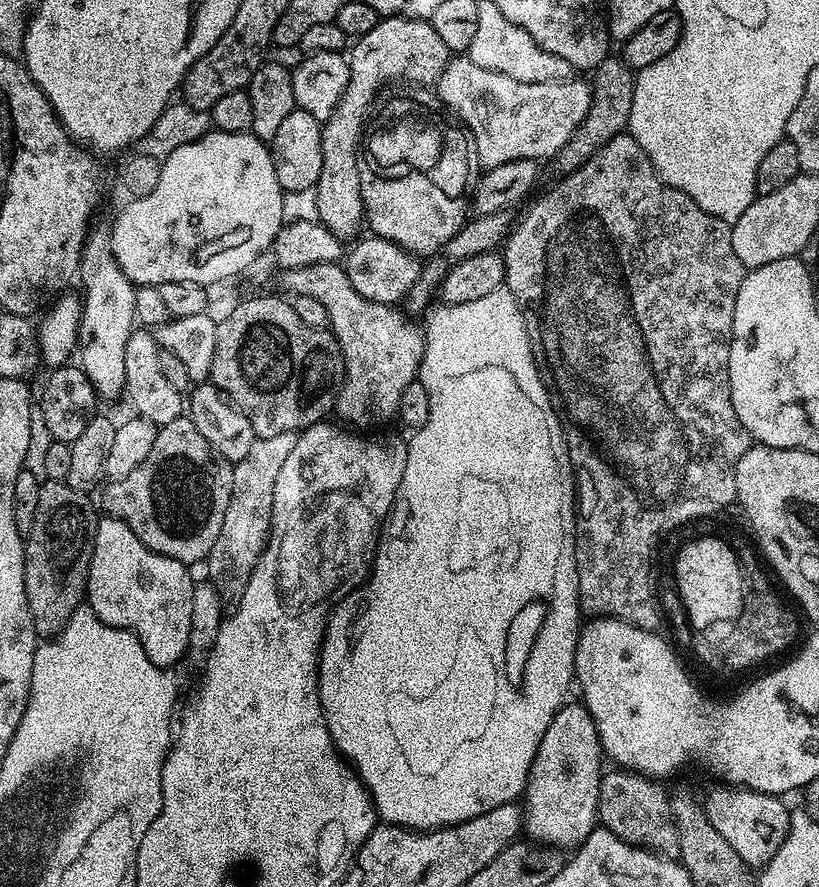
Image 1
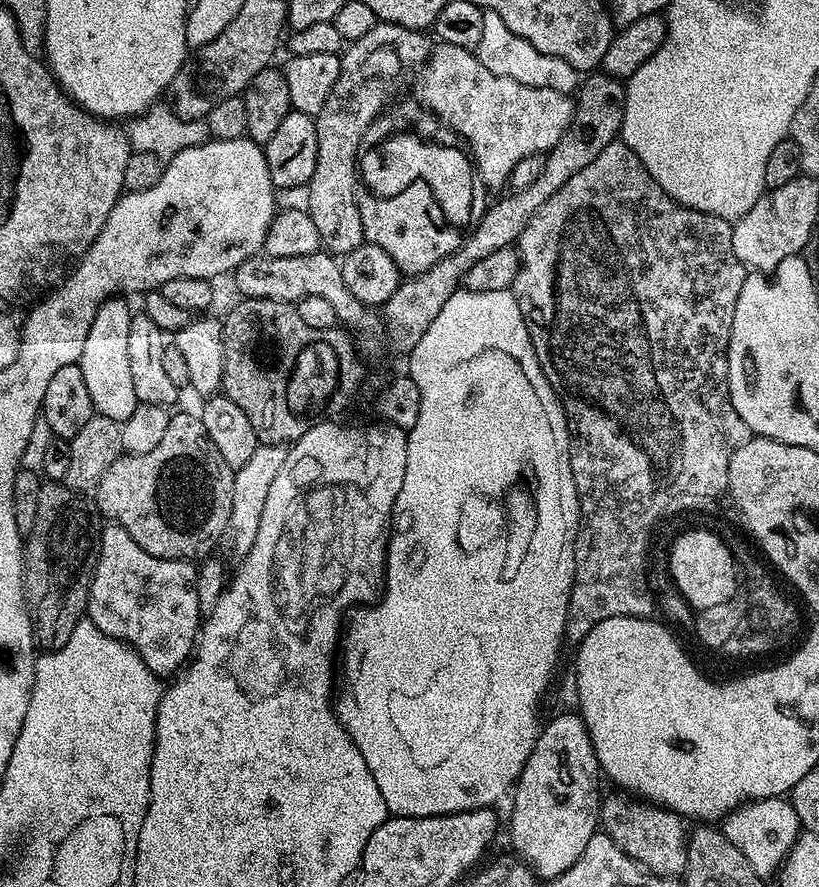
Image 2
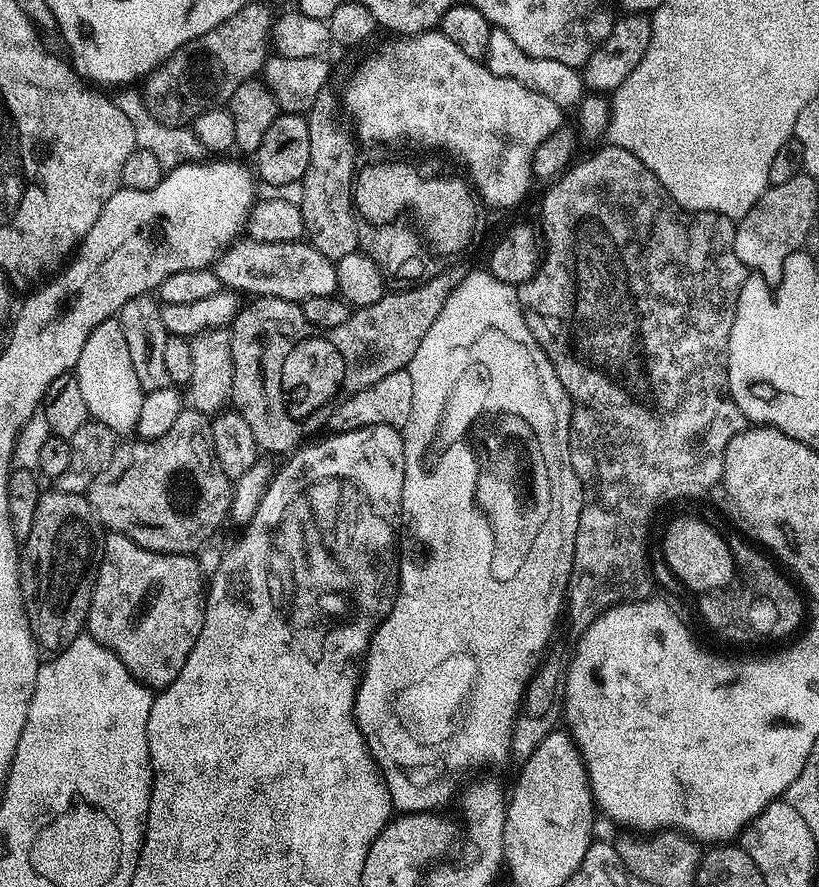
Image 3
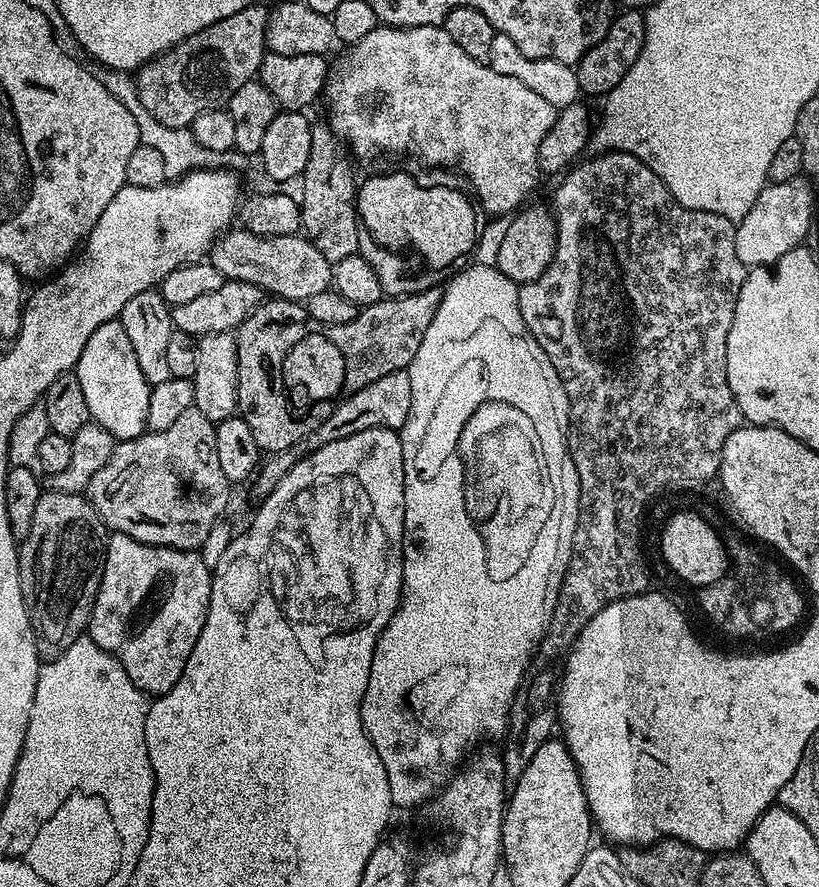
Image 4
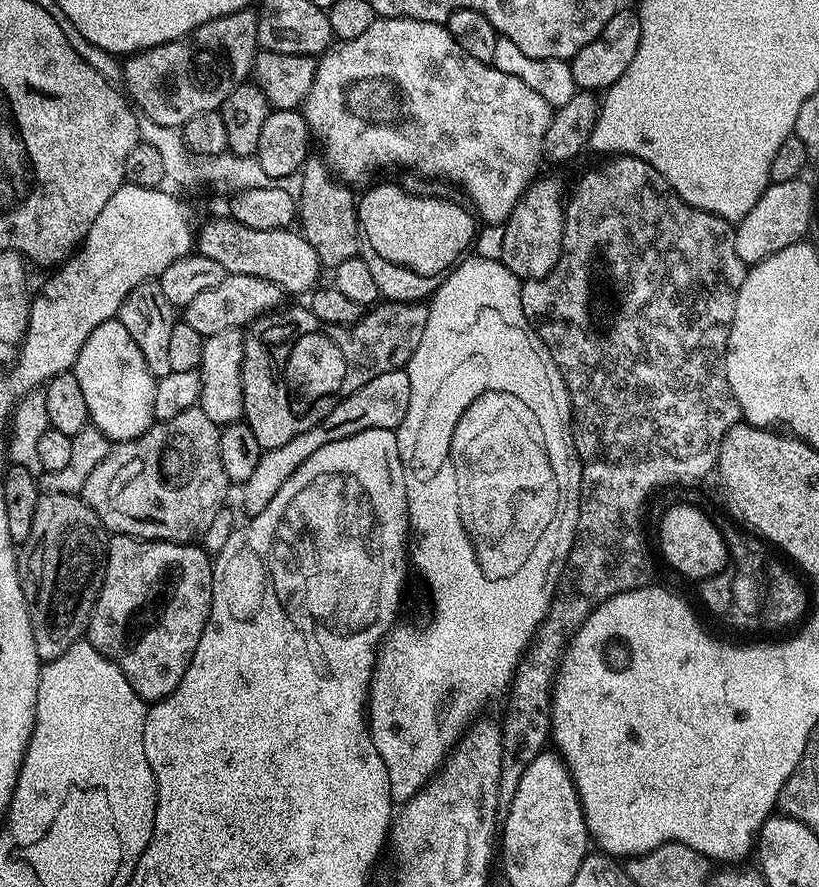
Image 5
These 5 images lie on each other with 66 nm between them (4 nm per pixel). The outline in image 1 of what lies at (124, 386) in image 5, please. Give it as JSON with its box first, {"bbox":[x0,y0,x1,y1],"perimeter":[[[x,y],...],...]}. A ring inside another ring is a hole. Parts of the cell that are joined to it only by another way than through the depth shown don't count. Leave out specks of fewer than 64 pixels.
{"bbox":[78,227,136,401],"perimeter":[[[107,227],[100,228],[97,230],[97,232],[96,229],[89,231],[88,238],[84,242],[84,249],[82,250],[82,254],[80,255],[80,270],[78,273],[78,280],[79,283],[84,283],[84,296],[82,295],[84,305],[80,309],[80,334],[78,337],[78,357],[80,356],[80,360],[78,359],[79,367],[83,368],[84,373],[90,378],[90,382],[94,386],[97,397],[99,397],[101,401],[116,400],[119,398],[119,396],[121,399],[121,397],[125,395],[124,383],[126,382],[126,370],[123,368],[123,366],[124,359],[126,358],[126,342],[130,342],[130,334],[132,333],[132,331],[134,331],[133,321],[136,320],[136,311],[134,310],[134,298],[136,297],[136,288],[134,287],[132,281],[126,278],[126,274],[124,273],[124,271],[122,271],[122,269],[120,269],[120,267],[118,266],[118,262],[114,258],[114,254],[112,253],[112,234]]]}

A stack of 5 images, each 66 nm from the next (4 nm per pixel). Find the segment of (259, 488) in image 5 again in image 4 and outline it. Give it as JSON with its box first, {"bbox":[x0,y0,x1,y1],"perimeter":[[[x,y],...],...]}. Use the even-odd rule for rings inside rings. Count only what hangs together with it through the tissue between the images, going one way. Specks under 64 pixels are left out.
{"bbox":[254,371,410,498],"perimeter":[[[407,371],[391,372],[386,374],[386,378],[378,378],[378,382],[370,382],[370,386],[362,386],[362,390],[350,394],[332,411],[330,418],[326,418],[321,428],[311,432],[305,440],[300,440],[293,448],[287,448],[284,452],[271,453],[263,461],[254,480],[257,497],[263,498],[271,494],[274,486],[278,486],[282,478],[286,478],[286,474],[295,466],[299,457],[306,456],[314,449],[326,446],[330,442],[338,442],[338,438],[350,438],[350,434],[358,434],[362,430],[371,428],[399,430],[404,427],[409,414],[410,378]]]}

